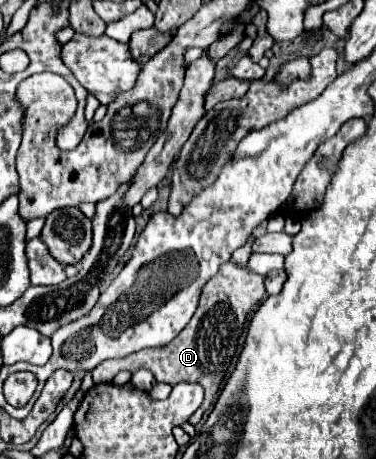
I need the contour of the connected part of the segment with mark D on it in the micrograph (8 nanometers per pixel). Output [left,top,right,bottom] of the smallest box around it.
[91,261,267,425]

